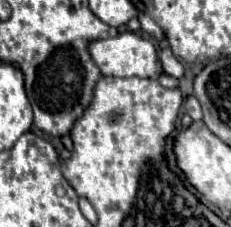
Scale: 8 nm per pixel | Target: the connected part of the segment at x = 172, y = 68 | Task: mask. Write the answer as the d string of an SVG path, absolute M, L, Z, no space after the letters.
M168 47L160 49L160 61L162 61L166 75L170 75L170 77L182 77L184 75L184 67L180 67L180 61L172 55L172 51Z

